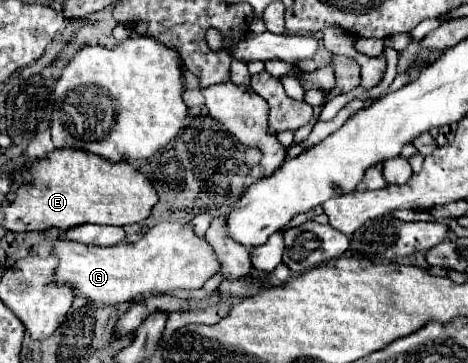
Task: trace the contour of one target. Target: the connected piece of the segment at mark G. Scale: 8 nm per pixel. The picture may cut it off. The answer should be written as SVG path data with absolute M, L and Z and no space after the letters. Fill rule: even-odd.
M156 224L136 244L98 248L82 242L66 242L58 228L48 228L44 238L52 242L52 256L58 258L54 272L56 284L70 284L76 296L98 306L134 302L140 296L164 294L174 290L202 288L206 278L218 270L214 250L204 238L198 238L190 226Z

